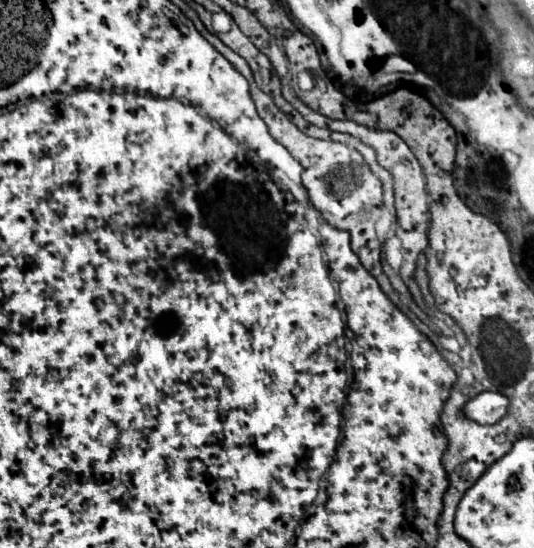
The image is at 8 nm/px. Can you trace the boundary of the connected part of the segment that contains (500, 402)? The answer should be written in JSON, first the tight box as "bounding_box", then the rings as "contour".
{"bounding_box":[464,391,508,425],"contour":[[[484,391],[470,399],[464,407],[464,415],[480,425],[490,425],[490,421],[500,421],[508,411],[508,397],[494,391]]]}

